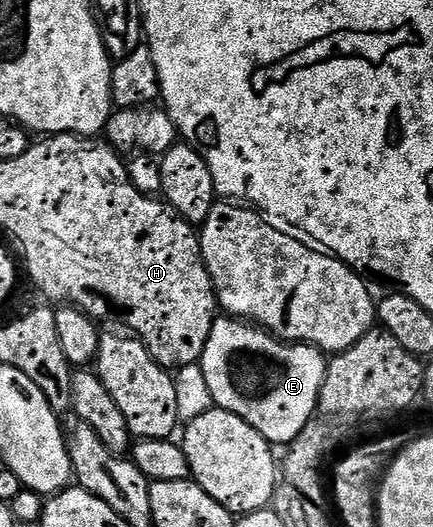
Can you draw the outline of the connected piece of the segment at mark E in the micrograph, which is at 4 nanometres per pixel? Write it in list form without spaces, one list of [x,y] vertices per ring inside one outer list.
[[[238,317],[216,318],[201,360],[212,404],[253,425],[272,445],[290,445],[316,418],[327,365],[318,347],[276,339],[271,332]]]

